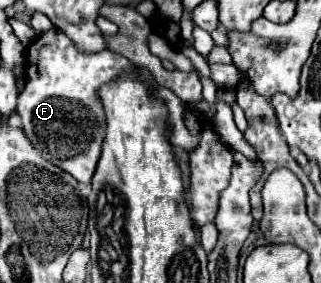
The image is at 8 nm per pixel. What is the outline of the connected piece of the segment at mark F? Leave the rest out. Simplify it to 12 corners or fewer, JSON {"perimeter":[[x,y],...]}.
{"perimeter":[[38,35],[16,107],[44,159],[90,183],[106,131],[96,89],[132,67]]}

